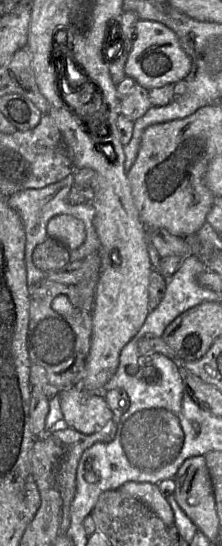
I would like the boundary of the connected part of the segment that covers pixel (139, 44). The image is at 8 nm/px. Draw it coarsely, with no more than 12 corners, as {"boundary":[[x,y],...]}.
{"boundary":[[138,20],[125,74],[148,90],[192,69],[176,33]]}

